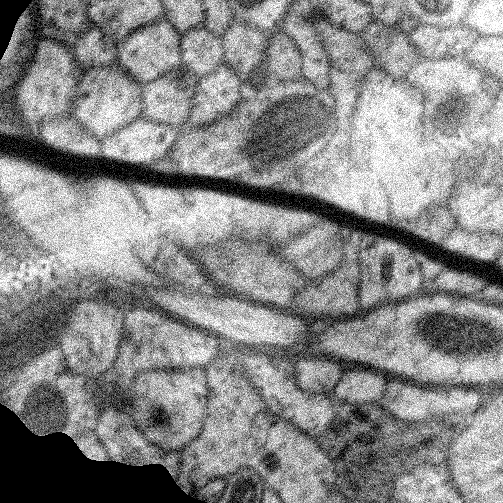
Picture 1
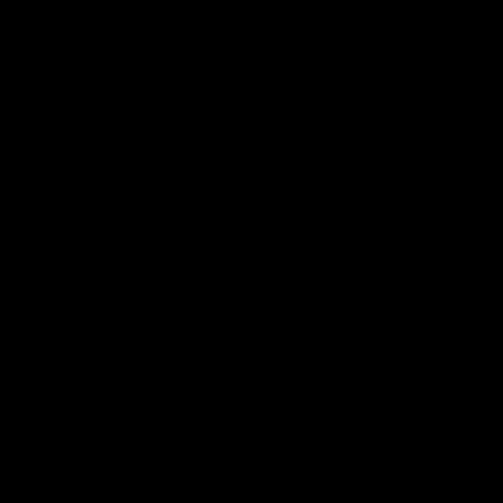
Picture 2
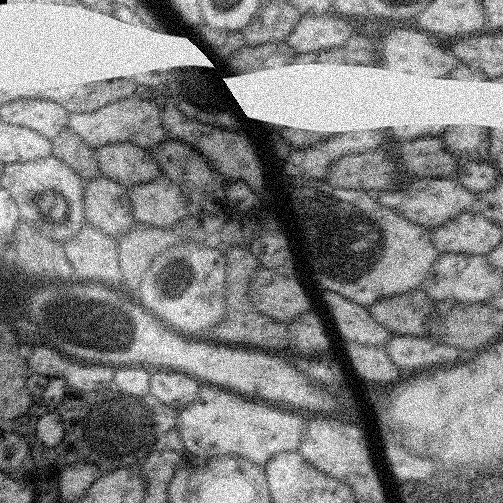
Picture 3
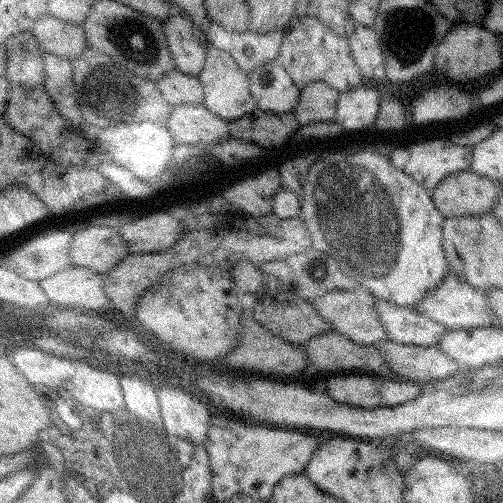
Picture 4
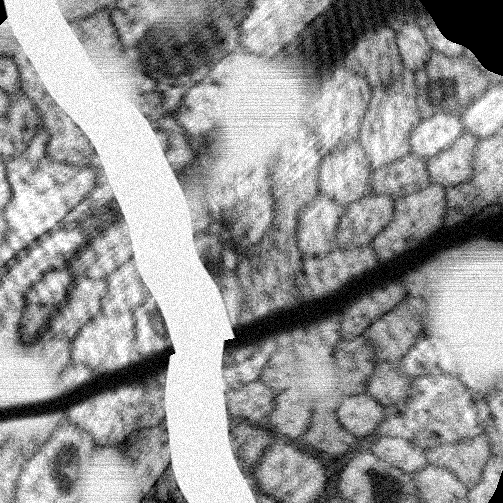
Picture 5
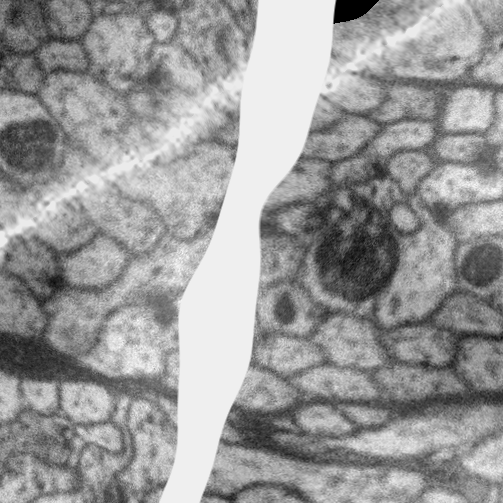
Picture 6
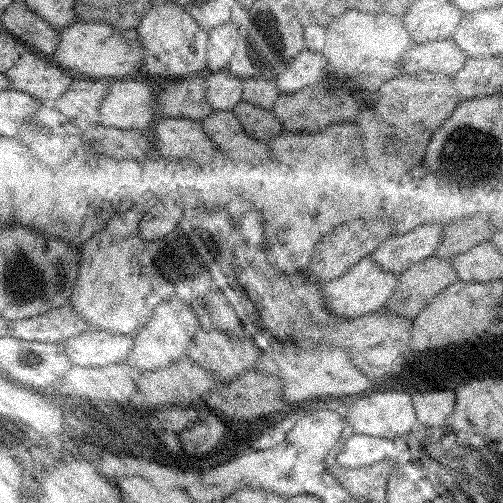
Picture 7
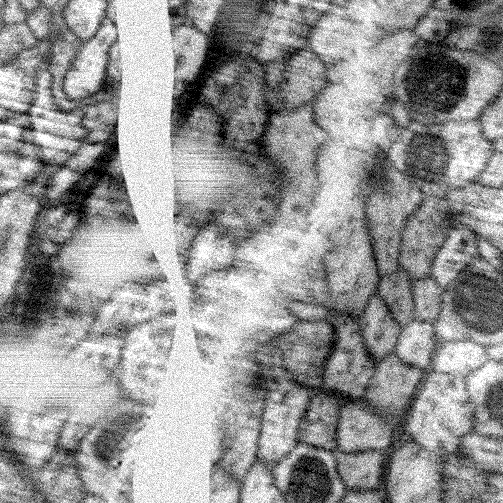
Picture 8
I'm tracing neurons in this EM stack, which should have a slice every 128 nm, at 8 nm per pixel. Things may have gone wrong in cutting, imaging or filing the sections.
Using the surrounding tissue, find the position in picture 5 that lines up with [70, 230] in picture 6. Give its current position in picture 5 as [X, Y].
[346, 237]

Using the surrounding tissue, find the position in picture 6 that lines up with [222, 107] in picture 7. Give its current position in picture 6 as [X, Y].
[368, 110]

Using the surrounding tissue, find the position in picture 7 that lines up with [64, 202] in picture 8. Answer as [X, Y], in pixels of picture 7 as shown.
[231, 440]

